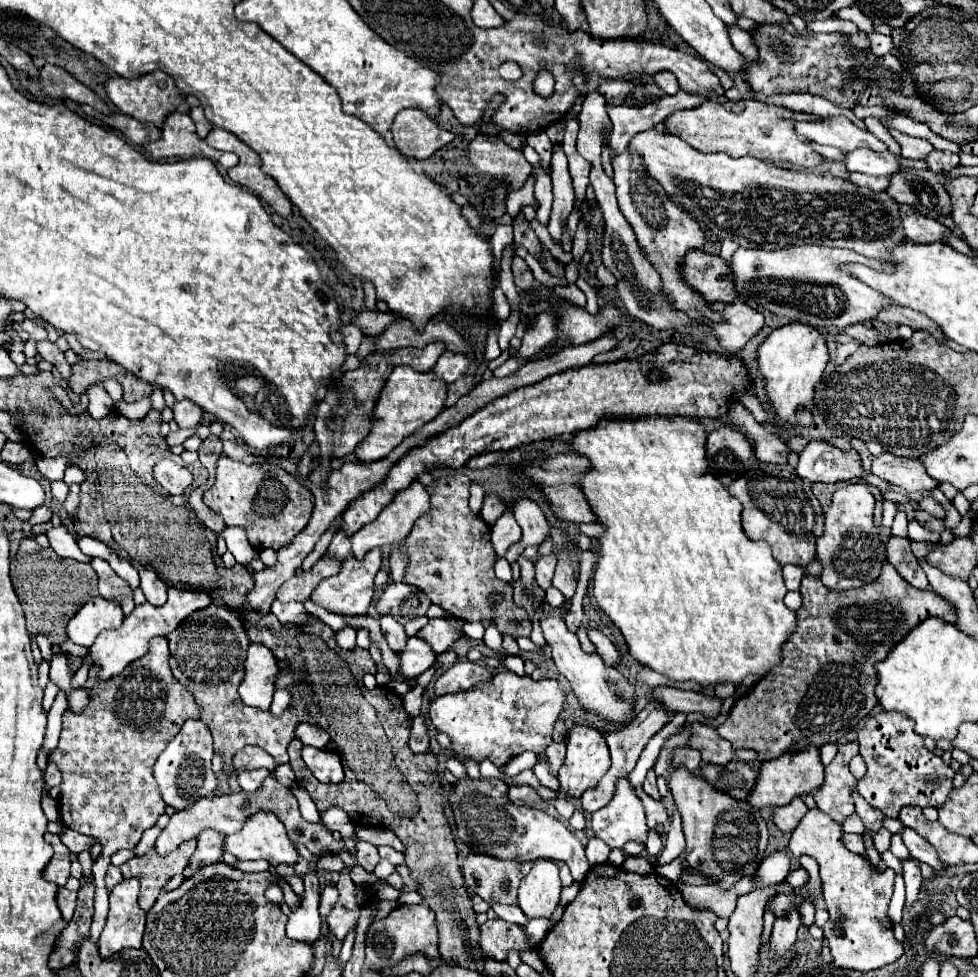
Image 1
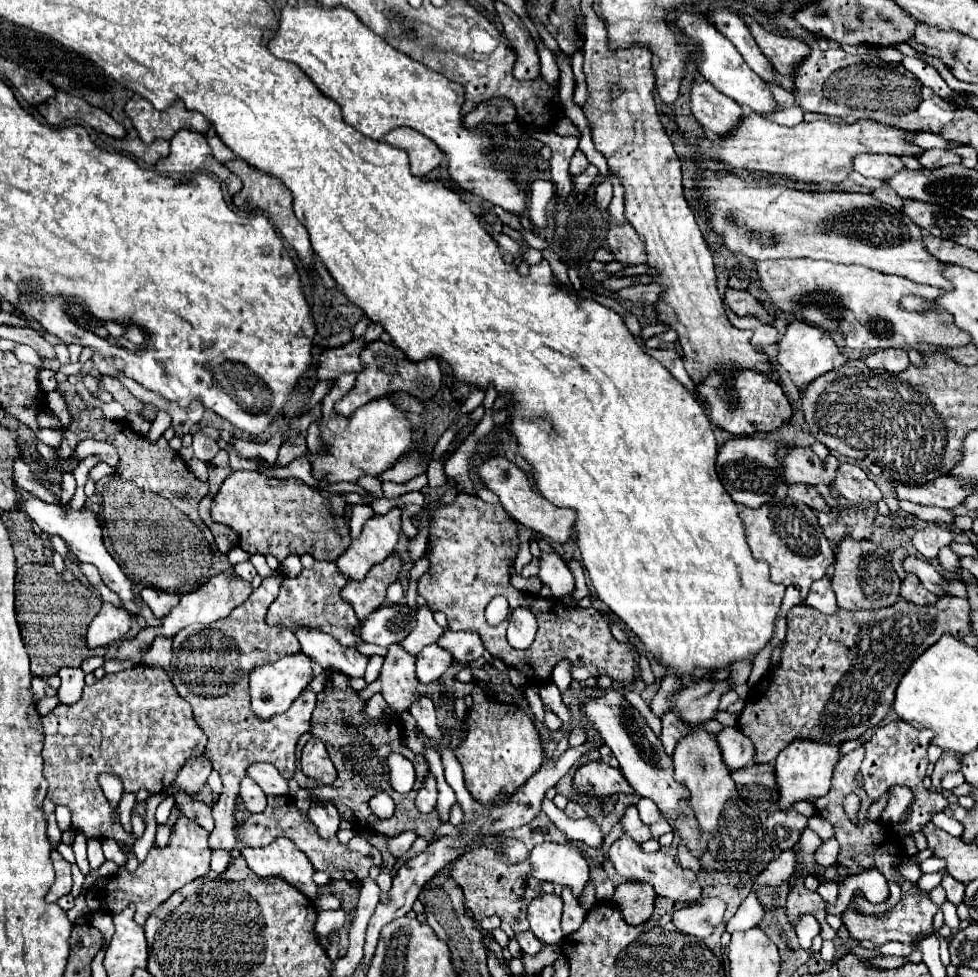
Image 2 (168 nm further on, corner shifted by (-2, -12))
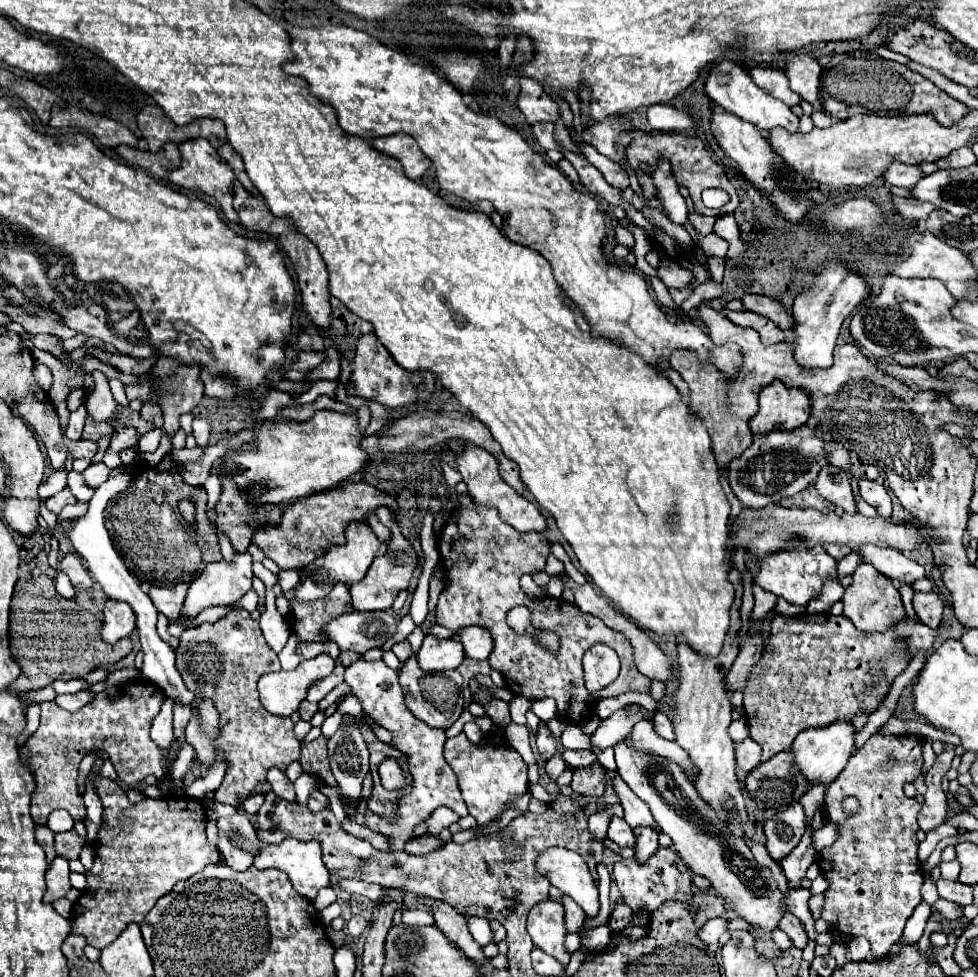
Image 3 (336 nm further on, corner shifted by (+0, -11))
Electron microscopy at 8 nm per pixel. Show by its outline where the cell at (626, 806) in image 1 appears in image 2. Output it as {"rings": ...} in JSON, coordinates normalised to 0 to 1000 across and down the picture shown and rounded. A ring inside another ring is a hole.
{"rings":[[[638,855],[626,863],[622,871],[622,879],[626,881],[630,894],[642,902],[650,904],[663,904],[669,908],[671,916],[683,918],[687,922],[714,922],[718,918],[718,908],[712,900],[712,896],[706,889],[699,889],[691,885],[691,877],[671,871],[671,873],[658,873],[654,865],[650,865],[646,859],[640,859]]]}

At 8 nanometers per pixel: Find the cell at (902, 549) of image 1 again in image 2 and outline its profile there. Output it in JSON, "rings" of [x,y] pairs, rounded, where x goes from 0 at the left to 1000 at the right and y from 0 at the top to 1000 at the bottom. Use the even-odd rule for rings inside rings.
{"rings":[[[926,589],[924,597],[922,597],[922,613],[935,619],[955,619],[959,615],[957,607],[951,607],[943,601],[943,597],[939,597],[939,593],[935,593],[935,589]]]}

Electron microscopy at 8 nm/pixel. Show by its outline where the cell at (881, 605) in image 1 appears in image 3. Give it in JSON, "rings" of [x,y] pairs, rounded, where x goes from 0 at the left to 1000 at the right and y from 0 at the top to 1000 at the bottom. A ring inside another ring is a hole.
{"rings":[[[793,631],[787,659],[759,706],[767,755],[779,764],[779,780],[808,768],[810,757],[820,747],[843,745],[855,737],[871,739],[879,731],[892,731],[906,714],[914,694],[926,686],[941,665],[949,667],[959,651],[961,643],[953,645],[935,633],[916,637],[904,649],[883,649],[863,631]],[[791,657],[804,663],[791,663]],[[857,657],[859,663],[853,663]]]}

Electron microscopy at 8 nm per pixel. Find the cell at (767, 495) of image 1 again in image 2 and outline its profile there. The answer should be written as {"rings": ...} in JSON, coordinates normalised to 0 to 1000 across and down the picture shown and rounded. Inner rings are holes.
{"rings":[[[783,517],[777,521],[763,519],[757,523],[757,529],[763,544],[763,556],[771,572],[787,578],[787,595],[802,601],[812,599],[818,603],[820,613],[824,613],[828,599],[840,593],[845,582],[853,576],[853,564],[836,537],[834,525],[820,517]]]}

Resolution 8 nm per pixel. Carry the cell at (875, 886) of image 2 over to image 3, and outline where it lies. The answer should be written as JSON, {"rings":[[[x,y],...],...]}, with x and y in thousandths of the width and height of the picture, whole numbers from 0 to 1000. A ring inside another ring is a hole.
{"rings":[[[843,915],[830,916],[826,922],[826,926],[828,931],[830,932],[830,937],[832,943],[835,943],[839,940],[839,931],[844,923]]]}

